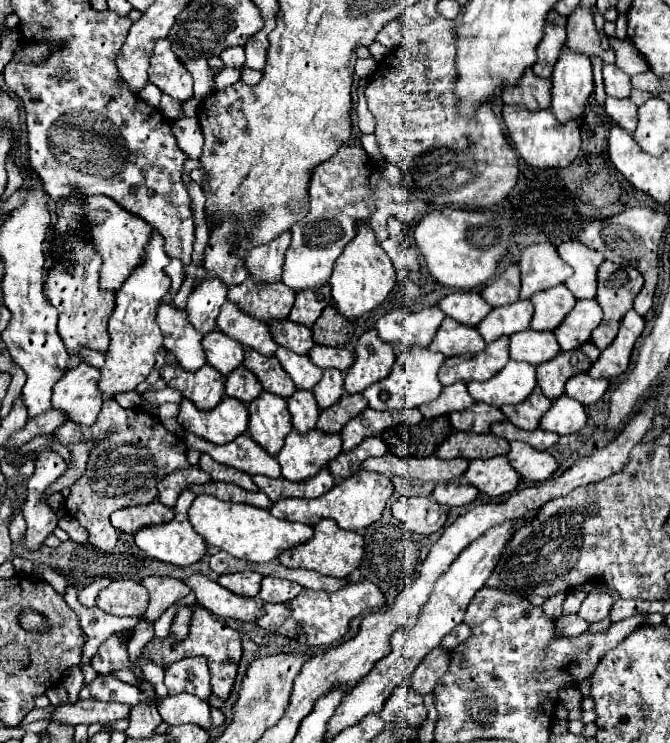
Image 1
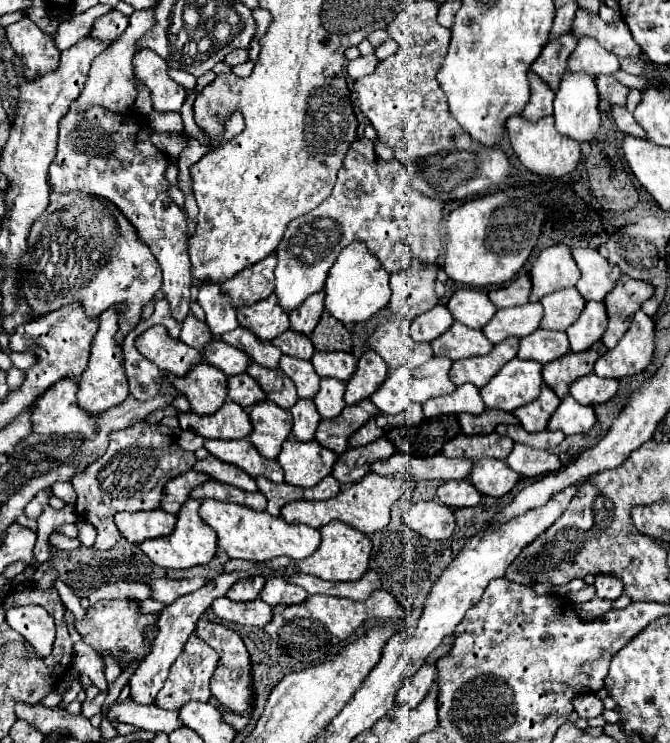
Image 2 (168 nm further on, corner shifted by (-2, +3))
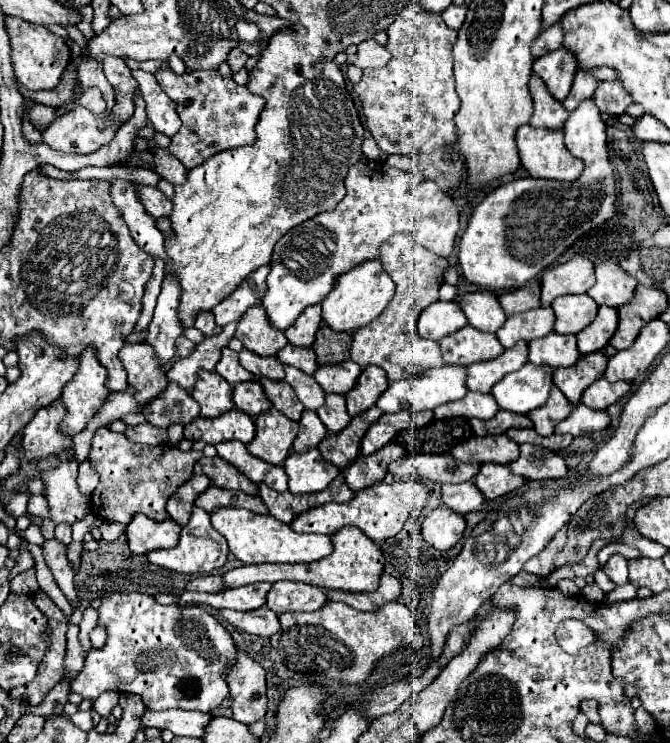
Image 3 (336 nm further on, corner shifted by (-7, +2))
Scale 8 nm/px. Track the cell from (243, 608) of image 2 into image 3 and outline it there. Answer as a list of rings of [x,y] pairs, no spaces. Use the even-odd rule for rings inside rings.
[[[261,606],[251,612],[237,612],[237,610],[221,610],[221,616],[233,624],[235,628],[247,632],[247,634],[257,634],[263,638],[273,636],[279,630],[279,618],[273,610],[267,606]]]

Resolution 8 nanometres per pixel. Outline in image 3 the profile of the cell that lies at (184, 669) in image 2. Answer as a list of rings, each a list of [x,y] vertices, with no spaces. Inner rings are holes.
[[[113,592],[103,598],[99,608],[99,622],[107,626],[107,644],[103,648],[93,648],[87,658],[85,666],[71,684],[71,690],[81,694],[83,698],[97,700],[103,692],[129,692],[141,696],[145,708],[149,710],[199,710],[211,712],[229,696],[227,674],[235,664],[237,652],[231,634],[201,606],[161,606],[153,596],[139,594],[139,592]]]

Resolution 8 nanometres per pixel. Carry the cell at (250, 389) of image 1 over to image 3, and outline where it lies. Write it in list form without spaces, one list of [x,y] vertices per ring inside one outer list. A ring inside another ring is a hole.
[[[257,380],[251,382],[241,382],[239,386],[233,388],[233,402],[235,408],[249,414],[251,418],[257,414],[263,414],[271,408],[269,398],[263,392],[263,386]]]

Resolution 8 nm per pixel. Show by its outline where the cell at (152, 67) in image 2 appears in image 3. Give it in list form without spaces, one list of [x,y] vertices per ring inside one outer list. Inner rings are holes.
[[[133,70],[133,78],[139,82],[139,92],[143,94],[143,100],[147,102],[147,120],[155,128],[155,132],[161,132],[165,136],[173,136],[181,122],[175,114],[175,106],[171,106],[171,100],[159,90],[159,84],[155,82],[155,76],[143,70]]]

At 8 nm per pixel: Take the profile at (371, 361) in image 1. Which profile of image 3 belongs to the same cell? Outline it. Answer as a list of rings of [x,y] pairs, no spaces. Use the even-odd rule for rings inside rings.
[[[367,366],[357,378],[355,388],[345,394],[347,412],[351,416],[363,414],[377,402],[377,398],[383,394],[383,390],[387,390],[387,386],[389,382],[383,370],[379,370],[379,366]]]

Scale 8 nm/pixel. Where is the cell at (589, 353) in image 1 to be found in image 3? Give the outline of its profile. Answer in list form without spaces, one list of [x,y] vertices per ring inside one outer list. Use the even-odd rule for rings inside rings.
[[[593,352],[577,360],[571,368],[557,368],[553,372],[553,384],[569,398],[569,402],[579,404],[579,398],[587,386],[603,376],[607,368],[607,356],[603,352]]]

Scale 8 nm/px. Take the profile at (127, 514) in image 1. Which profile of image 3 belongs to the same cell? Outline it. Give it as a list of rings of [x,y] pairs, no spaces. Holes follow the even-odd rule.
[[[137,514],[127,526],[127,540],[133,554],[149,554],[159,548],[175,548],[181,526],[171,518],[151,522],[151,518]]]

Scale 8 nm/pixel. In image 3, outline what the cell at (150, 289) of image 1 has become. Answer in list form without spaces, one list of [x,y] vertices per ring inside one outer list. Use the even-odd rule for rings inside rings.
[[[91,350],[79,354],[79,368],[59,396],[59,402],[67,412],[67,416],[59,424],[59,432],[63,436],[79,434],[79,430],[83,430],[95,416],[99,406],[103,406],[109,396],[105,380],[107,370],[103,370],[103,366],[95,362],[95,354],[91,354]]]

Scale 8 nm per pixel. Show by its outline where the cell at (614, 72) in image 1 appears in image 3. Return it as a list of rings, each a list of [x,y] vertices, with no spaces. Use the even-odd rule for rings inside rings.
[[[619,80],[599,82],[593,100],[595,100],[597,108],[609,116],[621,116],[625,112],[625,108],[633,102]]]

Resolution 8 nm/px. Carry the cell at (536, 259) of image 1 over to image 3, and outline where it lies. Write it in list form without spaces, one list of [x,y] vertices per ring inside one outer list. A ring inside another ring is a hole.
[[[573,256],[565,264],[549,268],[541,278],[541,306],[565,294],[585,294],[595,284],[593,262],[583,256]]]

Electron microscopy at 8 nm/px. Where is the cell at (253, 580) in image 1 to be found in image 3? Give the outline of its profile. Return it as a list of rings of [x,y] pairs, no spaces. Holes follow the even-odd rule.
[[[257,582],[257,584],[239,586],[239,588],[229,588],[219,594],[185,592],[177,604],[207,604],[213,608],[231,608],[231,610],[249,612],[265,604],[265,596],[269,588],[271,588],[269,582]]]

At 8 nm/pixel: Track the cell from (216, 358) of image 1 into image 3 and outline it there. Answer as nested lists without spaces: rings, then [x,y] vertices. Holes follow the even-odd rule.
[[[223,348],[221,350],[221,360],[217,362],[217,368],[215,368],[231,386],[239,384],[239,382],[249,382],[253,380],[255,376],[247,370],[243,370],[243,366],[239,366],[239,358],[237,358],[237,352],[229,350],[229,348]]]

